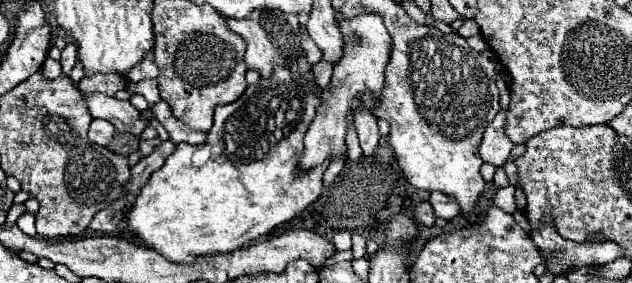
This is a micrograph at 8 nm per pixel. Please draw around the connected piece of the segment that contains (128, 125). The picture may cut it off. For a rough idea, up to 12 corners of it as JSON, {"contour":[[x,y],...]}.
{"contour":[[102,93],[86,95],[92,117],[108,119],[118,131],[142,135],[144,119],[128,101]]}

